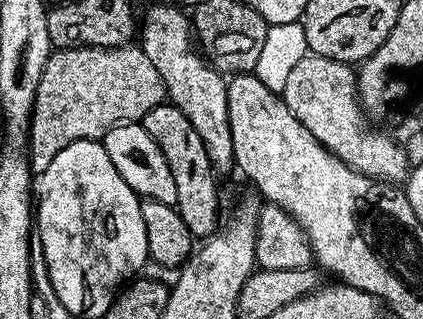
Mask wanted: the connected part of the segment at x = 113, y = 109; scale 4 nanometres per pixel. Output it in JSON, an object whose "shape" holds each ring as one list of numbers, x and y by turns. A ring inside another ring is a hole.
{"shape":[[139,45,82,46,79,48,57,49,52,57,48,59,48,63,42,74,42,80,40,81,38,92,36,93,36,103,32,106,32,117,28,123,28,144,26,150,30,155,30,165,33,171,43,172,46,168,50,168,50,160,54,160,54,156,58,156,58,152,62,152,62,148,66,148,78,140,100,140,103,139,105,134,111,132,115,126,126,122,140,122,152,109,161,105,161,103,165,101,165,98,166,91,164,89,162,76,158,72,158,68,154,68,150,56,146,56,146,52]]}

